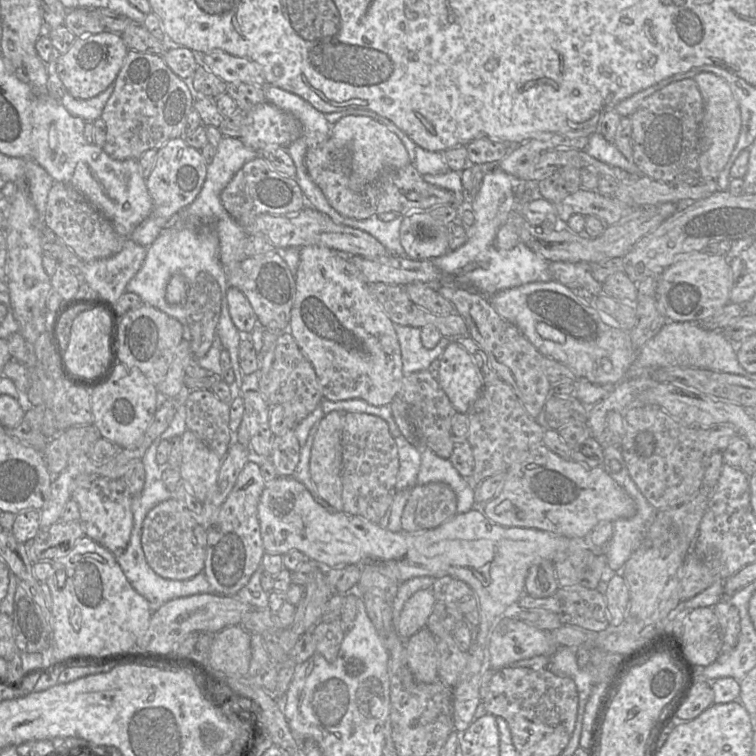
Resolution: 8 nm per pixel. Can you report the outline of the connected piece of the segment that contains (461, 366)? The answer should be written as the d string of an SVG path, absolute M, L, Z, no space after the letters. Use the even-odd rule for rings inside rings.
M451 340L440 357L438 382L457 413L467 414L484 383L471 355Z

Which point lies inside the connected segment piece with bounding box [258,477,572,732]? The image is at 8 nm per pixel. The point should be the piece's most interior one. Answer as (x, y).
(493, 560)

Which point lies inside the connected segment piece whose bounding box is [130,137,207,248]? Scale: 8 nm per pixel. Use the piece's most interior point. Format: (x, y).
(179, 172)

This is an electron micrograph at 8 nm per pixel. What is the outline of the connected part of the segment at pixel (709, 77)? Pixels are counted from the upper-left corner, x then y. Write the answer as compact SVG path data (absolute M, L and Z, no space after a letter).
M699 72L693 80L704 102L702 150L699 156L700 176L716 180L738 141L741 130L741 111L731 87L723 78L712 73Z

